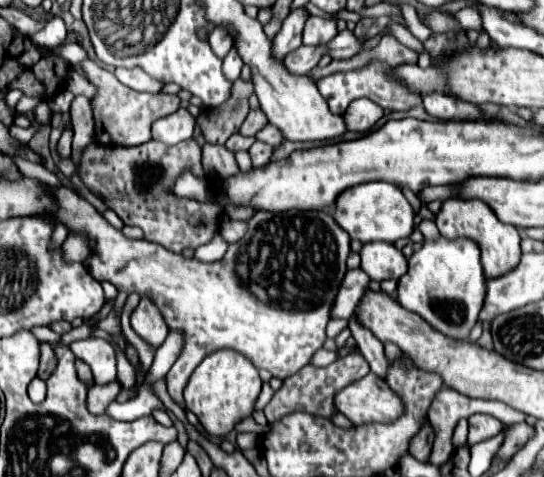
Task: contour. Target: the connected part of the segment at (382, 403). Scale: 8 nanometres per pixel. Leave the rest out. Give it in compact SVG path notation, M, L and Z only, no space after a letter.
M372 372L340 390L334 402L356 426L366 422L390 422L404 414L402 398L398 400L398 394L394 394L386 382Z

